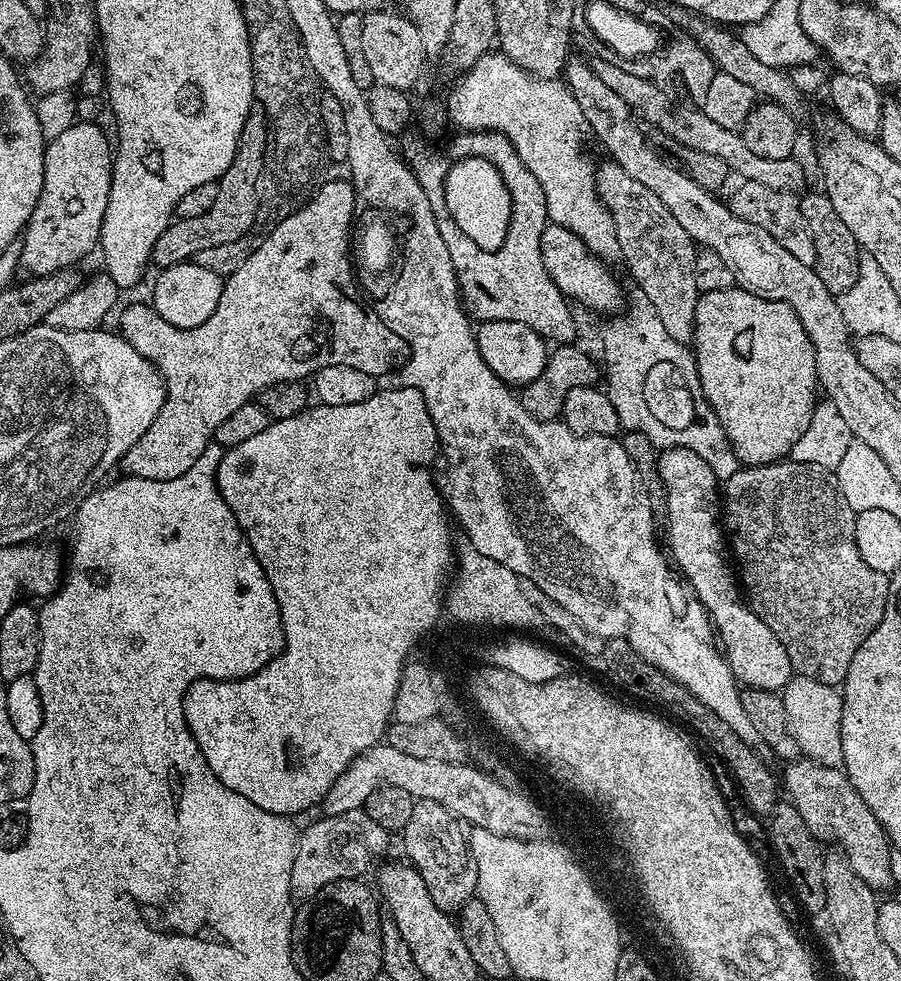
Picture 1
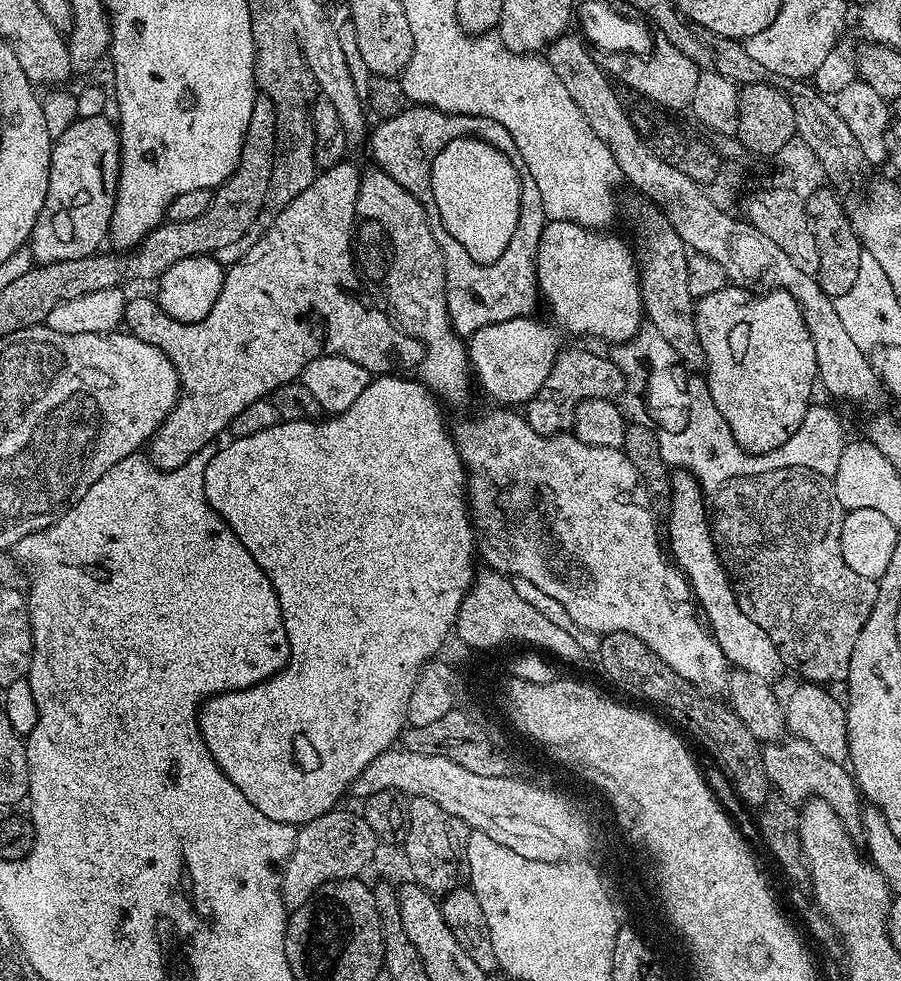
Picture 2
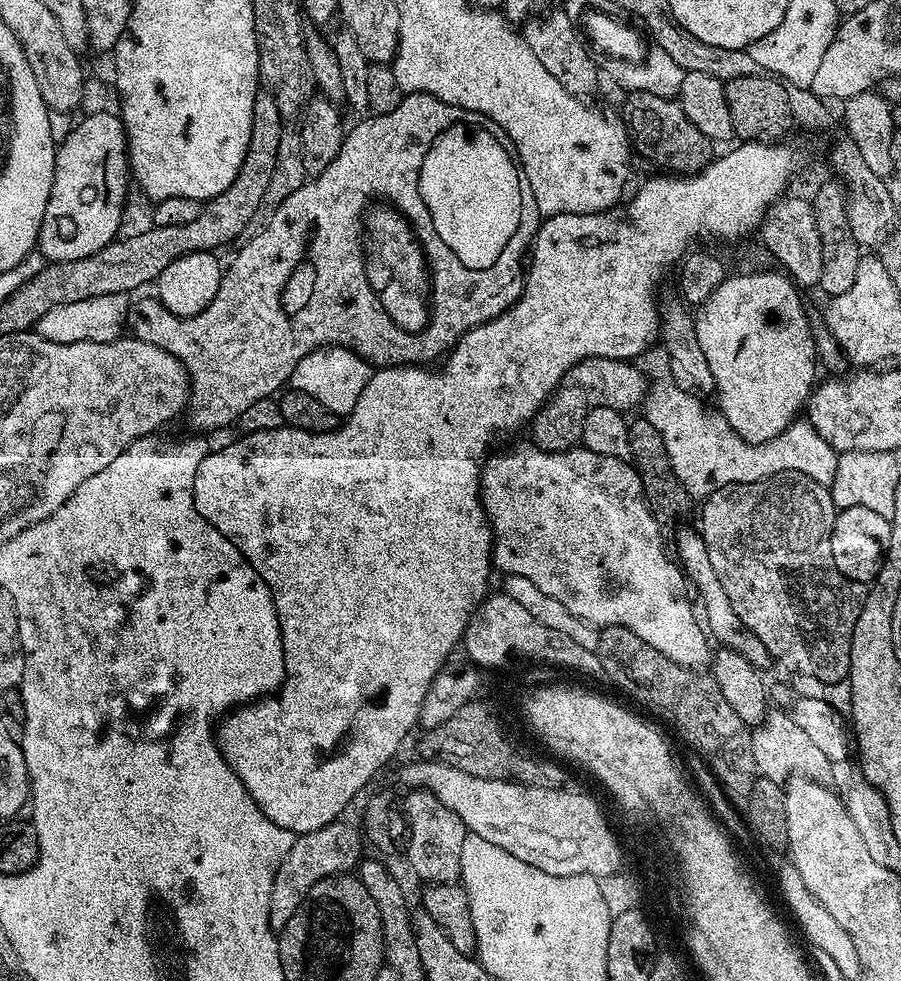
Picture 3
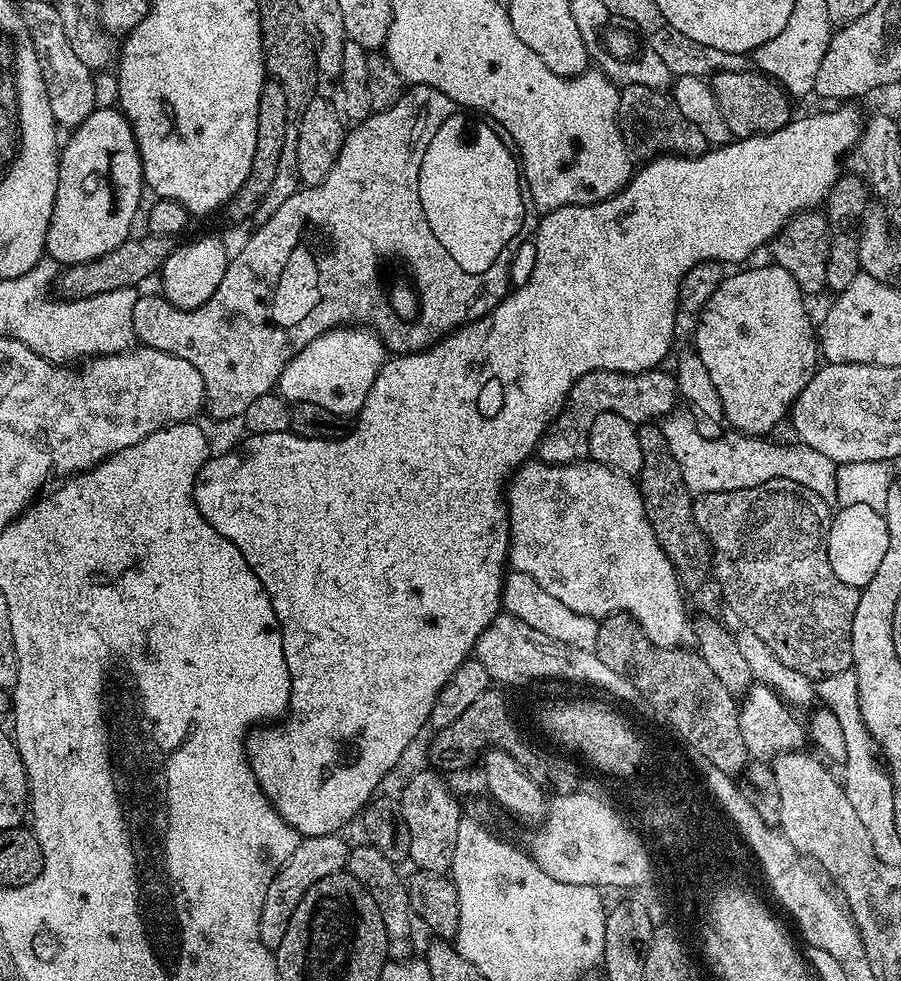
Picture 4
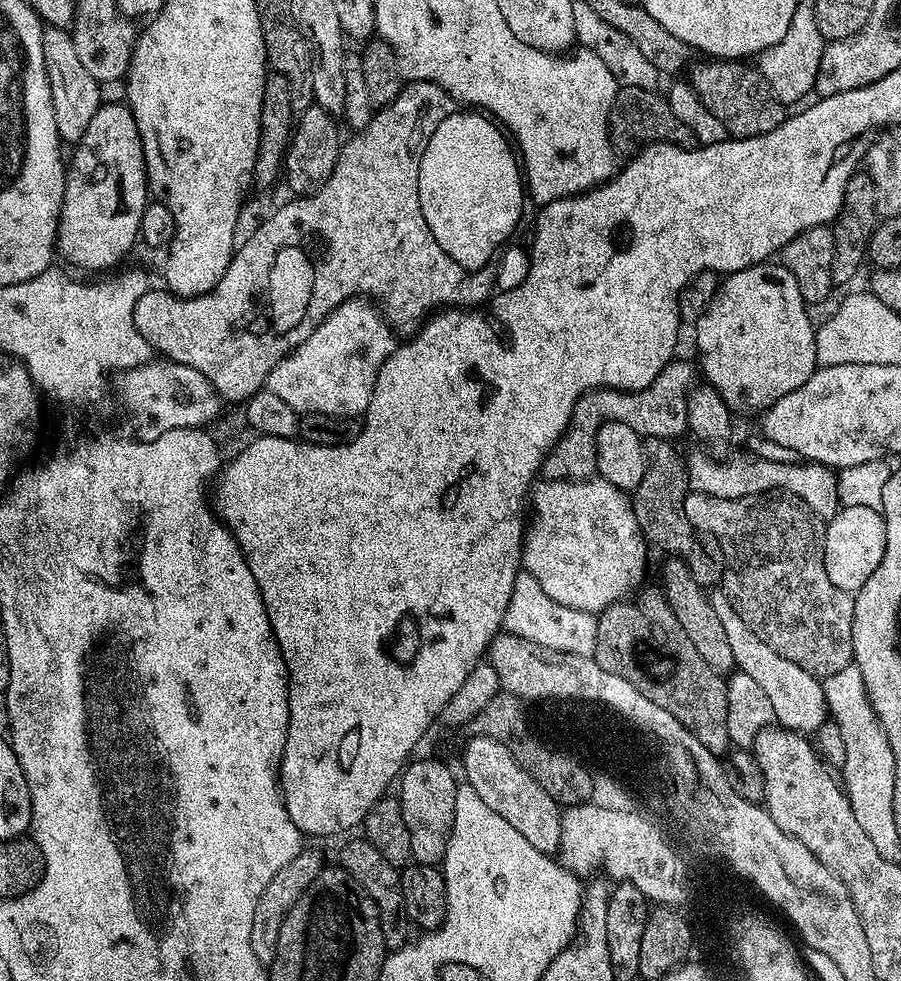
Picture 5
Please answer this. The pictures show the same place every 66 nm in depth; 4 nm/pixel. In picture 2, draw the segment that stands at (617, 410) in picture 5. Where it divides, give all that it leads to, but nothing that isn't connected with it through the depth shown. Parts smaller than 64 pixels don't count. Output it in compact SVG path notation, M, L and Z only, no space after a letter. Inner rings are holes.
M565 347L552 363L542 390L530 398L522 415L524 421L543 436L558 436L567 433L574 422L574 410L586 398L616 400L624 394L624 375L622 370L607 355L599 356L588 348Z

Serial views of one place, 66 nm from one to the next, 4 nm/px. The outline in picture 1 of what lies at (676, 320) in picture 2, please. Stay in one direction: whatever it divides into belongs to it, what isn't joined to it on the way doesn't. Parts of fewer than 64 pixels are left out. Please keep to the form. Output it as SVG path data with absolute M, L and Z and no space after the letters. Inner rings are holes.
M605 159L605 164L595 169L596 193L610 210L614 218L614 230L618 238L620 256L628 267L639 291L654 306L654 314L662 322L662 327L674 342L688 346L692 344L694 334L694 314L698 293L694 286L694 258L698 251L697 244L678 220L658 199L654 190L646 190L642 182L630 178L622 166L612 159Z

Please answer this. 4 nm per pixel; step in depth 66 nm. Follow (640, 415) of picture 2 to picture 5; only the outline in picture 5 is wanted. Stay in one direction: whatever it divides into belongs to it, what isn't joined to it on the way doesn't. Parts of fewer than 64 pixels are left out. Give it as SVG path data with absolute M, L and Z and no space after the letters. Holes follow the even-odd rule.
M743 450L744 452L738 453L737 456L729 455L727 458L713 458L707 451L696 451L700 452L694 453L692 457L689 455L686 460L688 466L688 486L691 491L710 494L714 498L746 498L747 496L757 496L763 492L771 492L773 490L793 492L798 498L802 498L807 502L819 514L820 519L825 522L834 519L837 512L841 509L838 486L836 484L837 473L823 464L813 464L811 462L788 464L784 460L772 461L764 457L758 457L748 450Z

